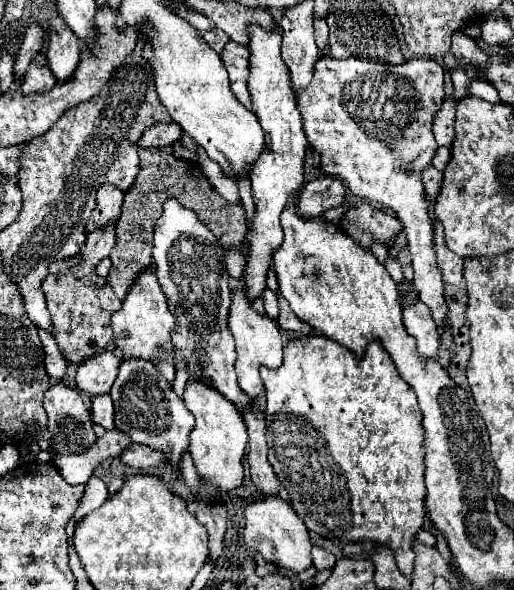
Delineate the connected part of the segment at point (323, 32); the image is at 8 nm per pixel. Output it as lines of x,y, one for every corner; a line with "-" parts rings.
320,19
314,21
314,28
315,28
315,40
320,53
325,49
328,45
328,38
329,38
329,27
326,23
326,19

